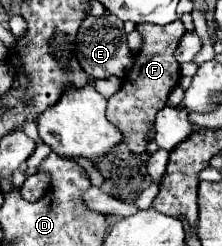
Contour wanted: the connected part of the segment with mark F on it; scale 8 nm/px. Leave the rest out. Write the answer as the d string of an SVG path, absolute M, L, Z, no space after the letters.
M180 20L166 26L136 24L136 30L142 34L142 48L138 50L134 66L128 72L122 88L112 98L108 98L108 120L118 130L122 130L128 148L140 156L146 152L146 144L154 140L156 114L166 106L170 90L180 82L180 64L176 60L176 48L186 30Z

